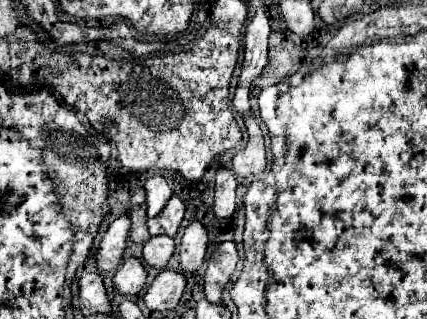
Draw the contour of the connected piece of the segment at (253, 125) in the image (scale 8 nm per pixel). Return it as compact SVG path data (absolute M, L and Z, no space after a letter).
M245 118L245 126L249 132L247 144L233 156L233 172L241 178L249 178L255 174L261 174L265 170L267 158L265 158L265 142L259 128L259 122L255 118Z

